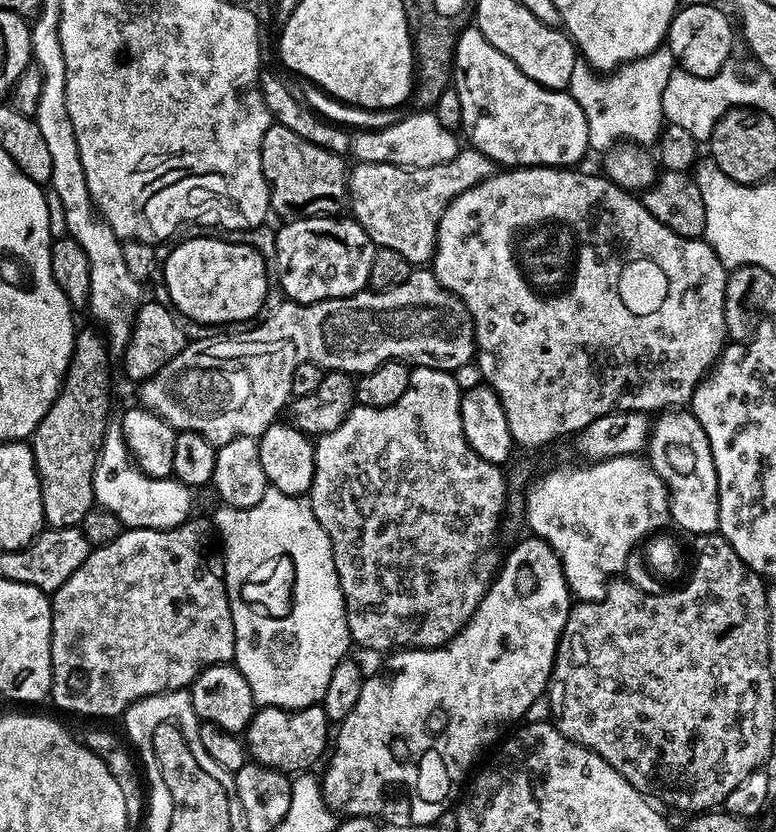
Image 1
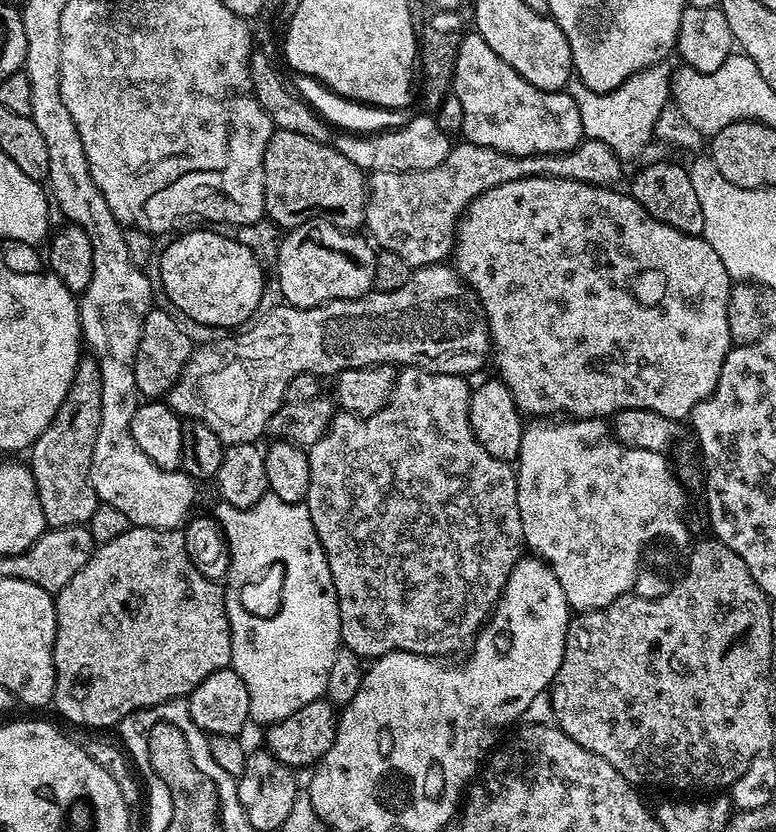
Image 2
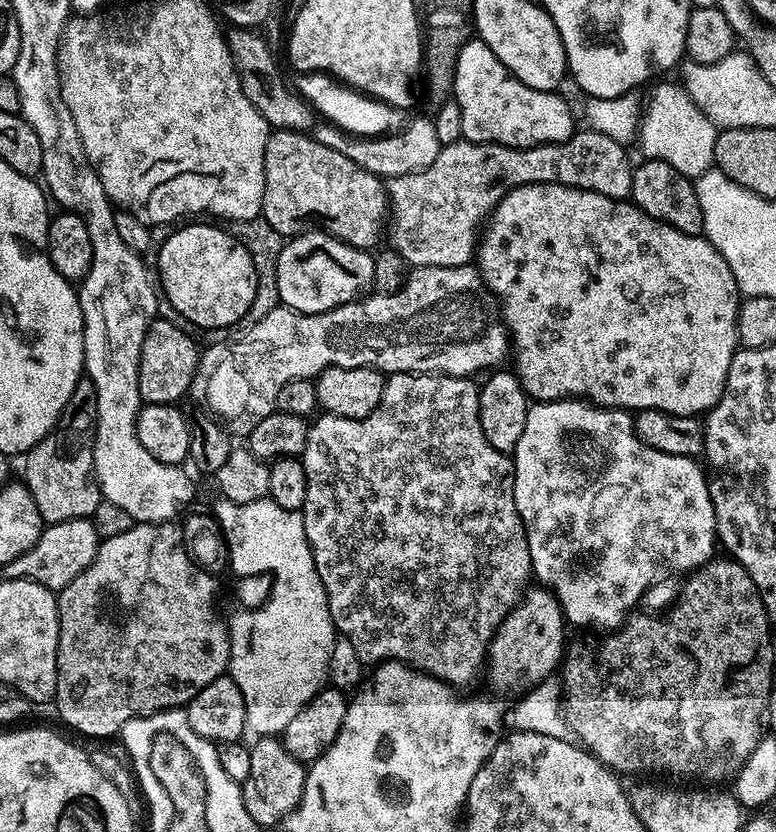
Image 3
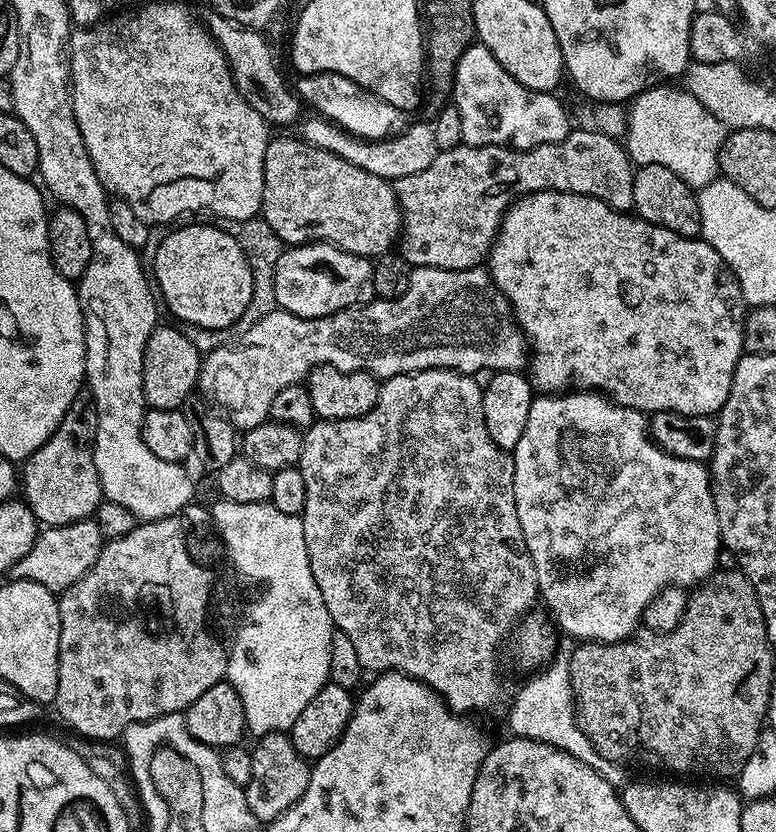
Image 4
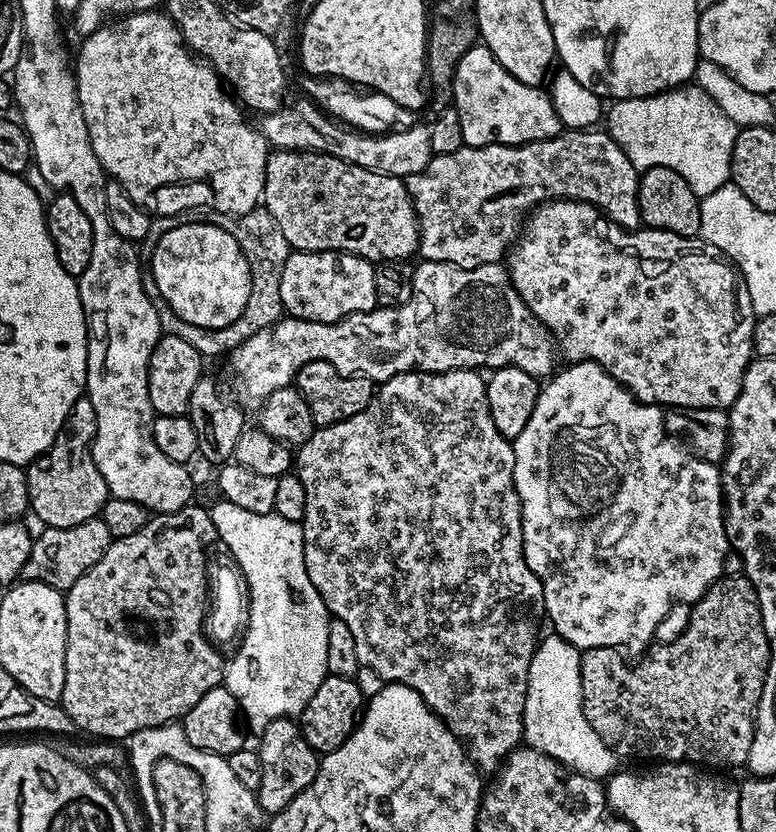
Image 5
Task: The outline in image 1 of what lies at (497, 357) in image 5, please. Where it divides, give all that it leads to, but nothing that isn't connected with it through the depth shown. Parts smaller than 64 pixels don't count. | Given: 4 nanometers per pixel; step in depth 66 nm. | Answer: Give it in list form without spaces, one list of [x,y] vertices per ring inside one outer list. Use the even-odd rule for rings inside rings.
[[[414,270],[401,284],[393,284],[390,288],[381,288],[379,290],[365,290],[353,296],[347,296],[346,298],[334,298],[333,300],[323,300],[322,302],[314,302],[313,304],[285,302],[271,309],[267,314],[269,315],[268,317],[265,315],[252,330],[241,336],[229,335],[227,338],[217,338],[212,341],[188,340],[183,350],[172,358],[166,366],[162,366],[162,370],[158,370],[158,374],[154,374],[139,385],[139,403],[143,407],[151,410],[154,414],[158,414],[158,418],[170,422],[170,426],[175,428],[177,432],[197,432],[198,434],[202,434],[202,438],[206,438],[211,444],[219,446],[239,436],[255,436],[259,438],[266,429],[272,424],[277,423],[279,416],[276,415],[279,412],[281,415],[285,411],[286,405],[292,396],[290,378],[294,374],[294,370],[302,362],[314,362],[318,367],[333,372],[363,374],[374,371],[375,368],[382,366],[388,360],[403,360],[412,366],[437,368],[443,372],[455,373],[458,366],[466,366],[467,364],[473,363],[476,354],[476,327],[472,325],[472,319],[466,310],[466,306],[453,292],[446,290],[440,285],[438,278],[431,270]]]

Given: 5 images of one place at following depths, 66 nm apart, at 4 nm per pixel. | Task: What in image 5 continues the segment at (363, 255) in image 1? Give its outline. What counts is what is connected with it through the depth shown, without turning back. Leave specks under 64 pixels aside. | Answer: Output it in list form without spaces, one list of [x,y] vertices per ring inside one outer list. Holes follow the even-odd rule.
[[[289,251],[286,266],[282,266],[282,306],[293,320],[338,322],[350,314],[372,312],[376,303],[373,261],[363,260],[349,252]]]

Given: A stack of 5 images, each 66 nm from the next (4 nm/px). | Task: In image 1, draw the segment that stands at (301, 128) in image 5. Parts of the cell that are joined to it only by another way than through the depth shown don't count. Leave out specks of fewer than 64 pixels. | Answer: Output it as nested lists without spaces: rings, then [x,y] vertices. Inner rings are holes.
[[[416,110],[413,116],[405,115],[402,120],[385,128],[360,130],[351,137],[350,152],[359,162],[386,162],[403,168],[425,168],[435,164],[450,162],[460,153],[461,141],[456,141],[457,133],[438,122],[435,111]]]

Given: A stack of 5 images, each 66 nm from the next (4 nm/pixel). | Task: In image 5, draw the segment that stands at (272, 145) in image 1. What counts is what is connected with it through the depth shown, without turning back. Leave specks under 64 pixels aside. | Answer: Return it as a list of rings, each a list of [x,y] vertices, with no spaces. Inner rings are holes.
[[[285,148],[269,151],[262,208],[263,211],[272,215],[274,222],[278,222],[278,230],[282,230],[289,249],[297,252],[349,252],[355,256],[361,256],[363,260],[373,262],[404,262],[407,261],[407,256],[415,257],[420,247],[420,227],[416,221],[416,211],[408,193],[407,183],[401,177],[387,176],[381,172],[366,170],[357,164],[347,164],[342,158],[334,158],[325,152],[295,152]]]

